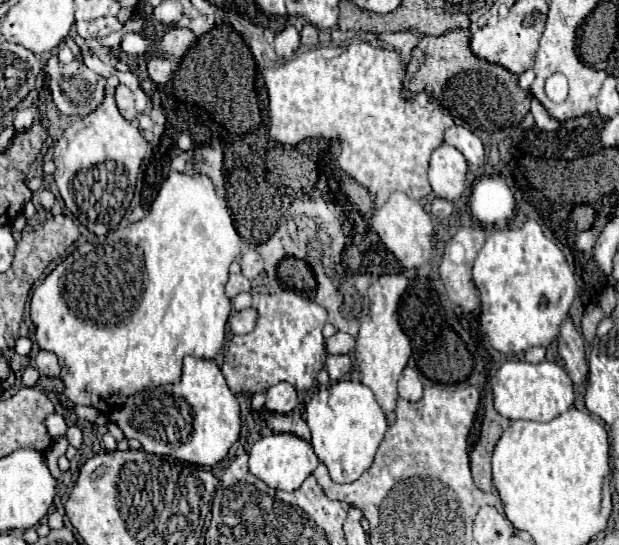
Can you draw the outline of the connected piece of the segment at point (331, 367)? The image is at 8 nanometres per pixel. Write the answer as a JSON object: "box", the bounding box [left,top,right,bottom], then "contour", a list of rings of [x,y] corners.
{"box":[326,356,350,382],"contour":[[[328,356],[326,370],[330,374],[330,382],[338,382],[342,376],[350,372],[350,356]]]}

